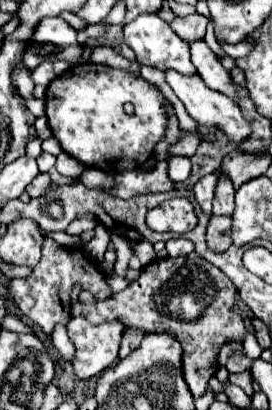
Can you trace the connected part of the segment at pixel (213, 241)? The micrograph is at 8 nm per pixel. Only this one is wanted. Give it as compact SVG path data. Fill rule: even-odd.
M213 216L207 228L207 246L213 252L225 252L231 246L231 218Z

